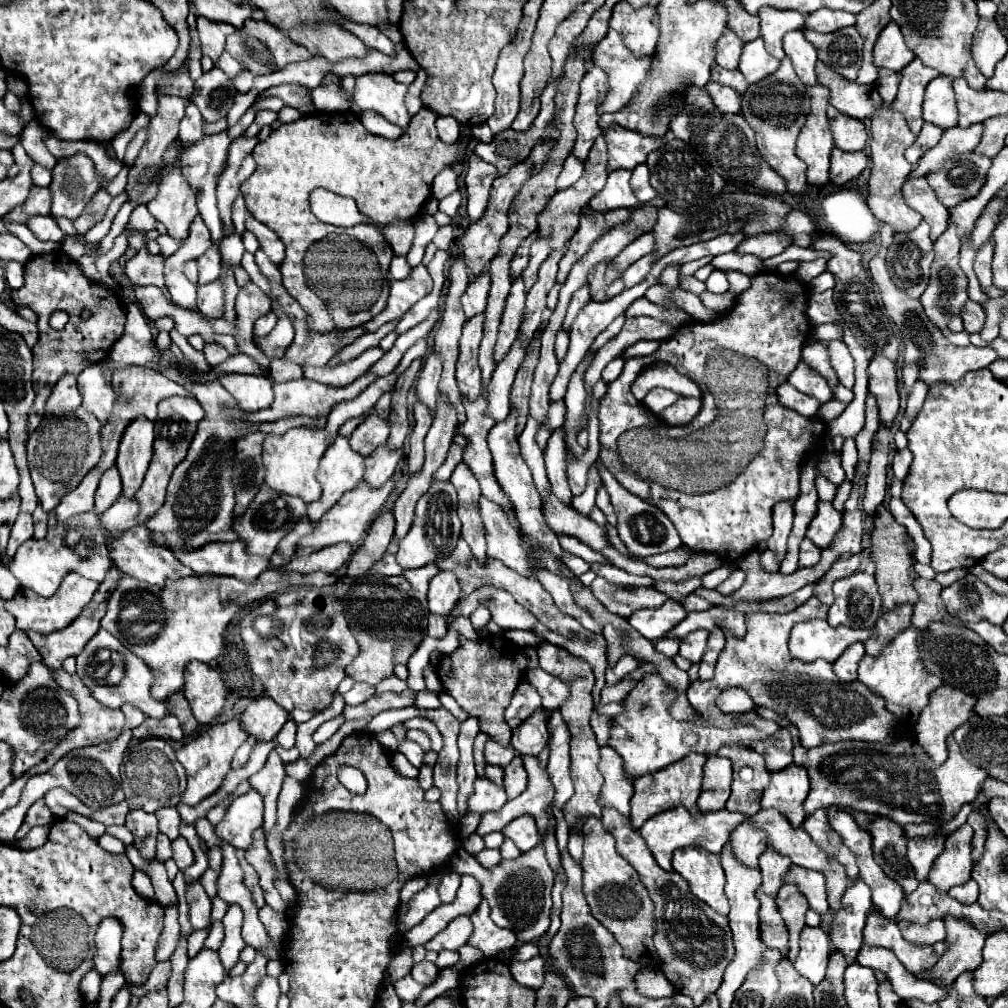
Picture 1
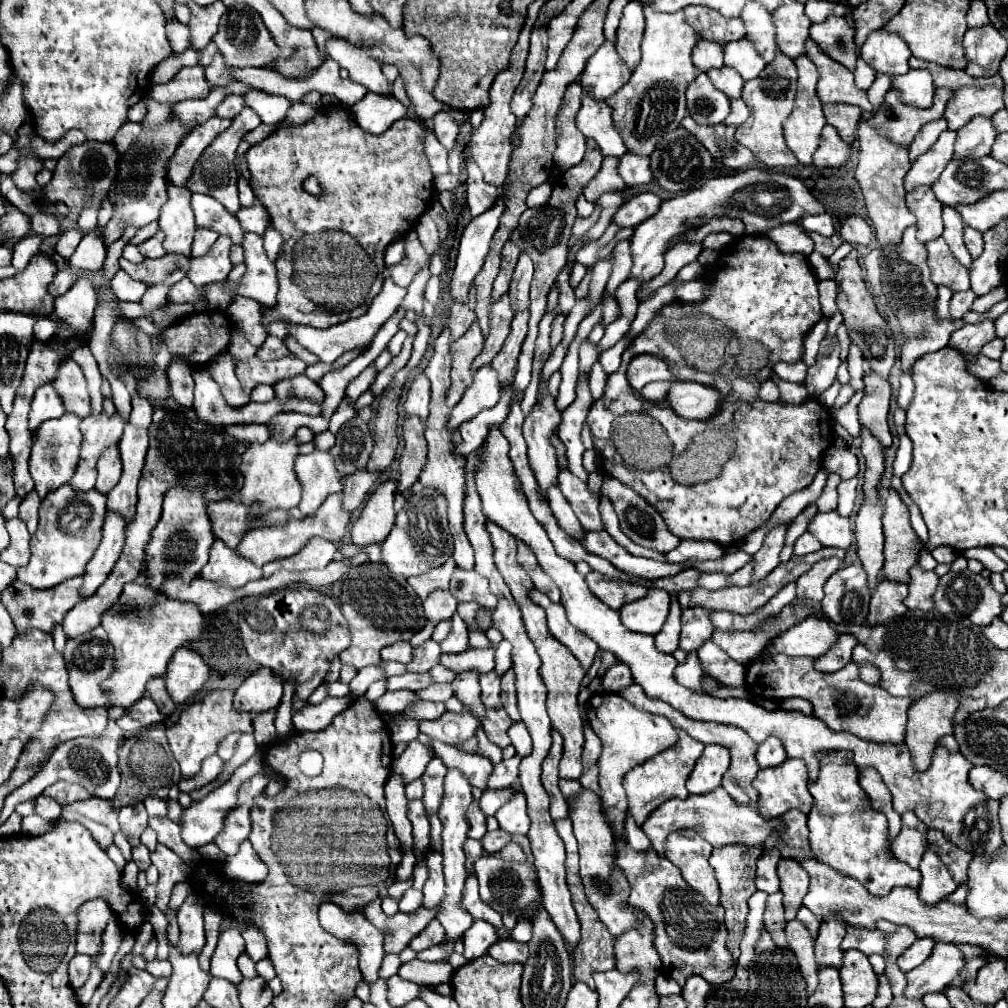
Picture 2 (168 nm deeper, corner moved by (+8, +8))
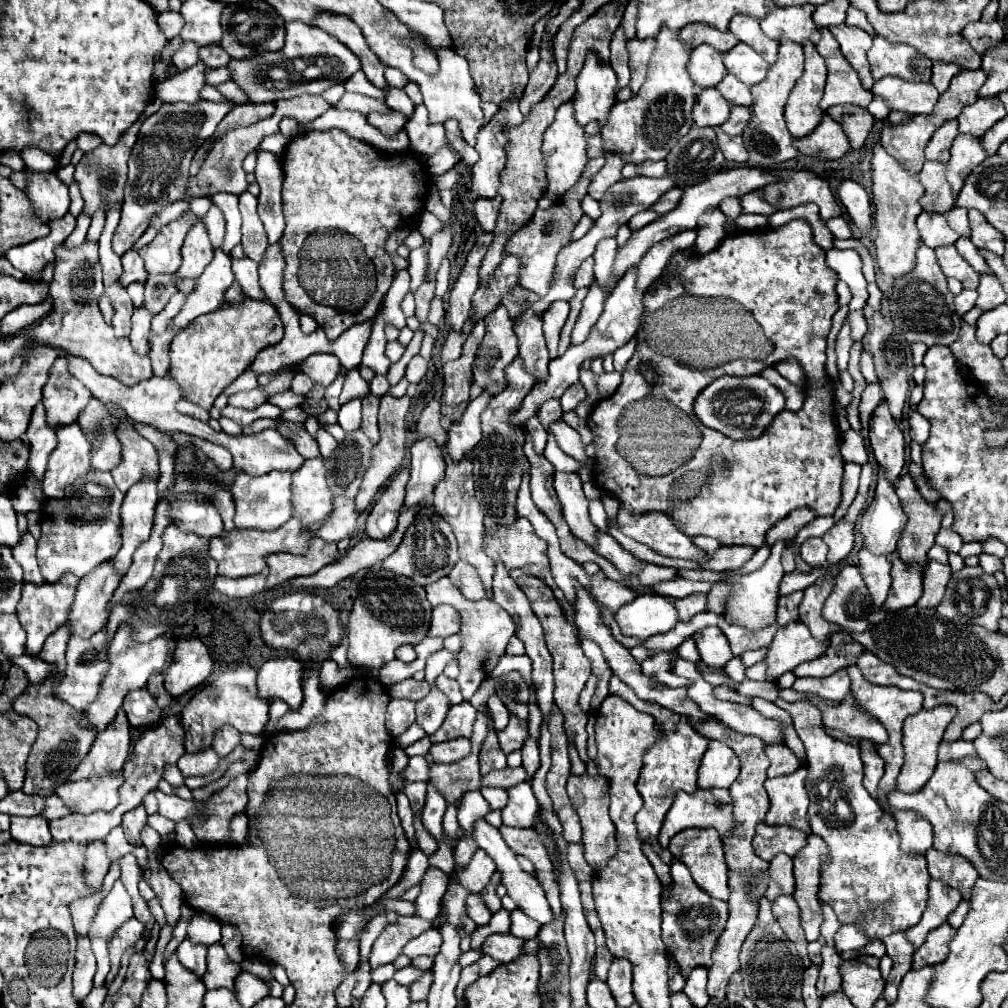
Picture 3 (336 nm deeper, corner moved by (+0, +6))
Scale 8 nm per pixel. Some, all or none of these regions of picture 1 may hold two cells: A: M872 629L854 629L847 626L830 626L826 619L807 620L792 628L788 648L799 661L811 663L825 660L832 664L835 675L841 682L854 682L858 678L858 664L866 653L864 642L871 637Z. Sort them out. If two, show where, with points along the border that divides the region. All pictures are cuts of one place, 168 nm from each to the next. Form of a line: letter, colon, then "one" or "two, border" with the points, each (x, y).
A: two, border (863, 643), (856, 641), (851, 644), (832, 665)

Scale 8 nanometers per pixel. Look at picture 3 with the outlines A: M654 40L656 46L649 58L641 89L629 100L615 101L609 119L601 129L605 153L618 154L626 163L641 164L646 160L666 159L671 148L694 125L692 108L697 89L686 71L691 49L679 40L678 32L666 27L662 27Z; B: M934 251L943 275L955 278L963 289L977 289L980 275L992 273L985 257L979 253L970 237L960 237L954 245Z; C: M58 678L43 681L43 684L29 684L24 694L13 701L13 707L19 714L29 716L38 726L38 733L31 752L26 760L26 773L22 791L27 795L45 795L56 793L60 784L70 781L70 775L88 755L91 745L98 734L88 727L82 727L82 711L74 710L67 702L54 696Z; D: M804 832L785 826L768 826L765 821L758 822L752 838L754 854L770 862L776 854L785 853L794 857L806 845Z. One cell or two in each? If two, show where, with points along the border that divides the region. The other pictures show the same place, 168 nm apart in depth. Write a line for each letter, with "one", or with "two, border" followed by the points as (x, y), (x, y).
A: one
B: two, border (954, 245), (965, 260), (979, 275)
C: one
D: one

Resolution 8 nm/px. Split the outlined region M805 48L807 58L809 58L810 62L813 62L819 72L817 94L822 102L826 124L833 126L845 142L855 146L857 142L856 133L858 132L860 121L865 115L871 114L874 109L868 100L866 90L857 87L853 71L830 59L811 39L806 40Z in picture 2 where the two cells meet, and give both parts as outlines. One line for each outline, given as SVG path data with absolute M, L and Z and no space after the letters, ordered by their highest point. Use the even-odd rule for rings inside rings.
M811 39L806 40L805 48L807 58L819 72L817 94L822 103L850 104L861 108L865 115L872 113L868 94L857 87L853 71L830 59Z
M822 103L822 110L826 124L833 126L845 142L855 146L858 125L865 116L864 111L858 106L840 103Z

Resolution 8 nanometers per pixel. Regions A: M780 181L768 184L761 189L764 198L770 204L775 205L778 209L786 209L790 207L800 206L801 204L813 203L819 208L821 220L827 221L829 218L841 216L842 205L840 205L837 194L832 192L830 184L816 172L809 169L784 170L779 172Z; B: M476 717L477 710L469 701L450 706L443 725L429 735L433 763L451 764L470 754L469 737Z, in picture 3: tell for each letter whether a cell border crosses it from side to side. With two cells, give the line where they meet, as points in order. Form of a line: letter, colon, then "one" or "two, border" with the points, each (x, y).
A: one
B: two, border (468, 738), (462, 736), (432, 744)

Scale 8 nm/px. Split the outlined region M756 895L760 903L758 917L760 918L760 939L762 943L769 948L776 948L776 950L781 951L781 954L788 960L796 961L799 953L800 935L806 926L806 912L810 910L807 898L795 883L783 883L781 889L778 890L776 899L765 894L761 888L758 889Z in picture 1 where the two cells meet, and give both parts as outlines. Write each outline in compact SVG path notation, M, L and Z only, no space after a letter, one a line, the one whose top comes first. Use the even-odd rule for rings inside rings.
M783 883L778 890L776 904L790 935L786 957L790 961L796 961L800 935L806 926L806 912L810 910L808 900L795 883Z
M761 888L756 892L760 903L760 939L769 948L776 948L786 957L789 950L790 935L787 933L785 921L779 913L776 899L765 894Z

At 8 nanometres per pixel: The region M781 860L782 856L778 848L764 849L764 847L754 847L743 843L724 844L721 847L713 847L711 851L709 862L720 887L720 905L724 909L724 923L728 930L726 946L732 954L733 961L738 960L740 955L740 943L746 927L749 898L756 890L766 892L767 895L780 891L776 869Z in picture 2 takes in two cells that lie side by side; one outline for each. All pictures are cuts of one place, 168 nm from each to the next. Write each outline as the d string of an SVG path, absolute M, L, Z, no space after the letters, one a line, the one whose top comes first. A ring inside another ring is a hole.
M743 843L724 844L721 847L713 847L709 862L713 867L715 877L720 887L720 905L724 909L724 923L728 930L727 949L732 954L733 961L740 955L740 943L743 939L748 914L749 898L756 892L756 861L764 847L754 847Z
M778 848L764 849L756 861L755 884L757 890L766 892L767 895L780 891L780 881L776 869L781 860L782 856Z

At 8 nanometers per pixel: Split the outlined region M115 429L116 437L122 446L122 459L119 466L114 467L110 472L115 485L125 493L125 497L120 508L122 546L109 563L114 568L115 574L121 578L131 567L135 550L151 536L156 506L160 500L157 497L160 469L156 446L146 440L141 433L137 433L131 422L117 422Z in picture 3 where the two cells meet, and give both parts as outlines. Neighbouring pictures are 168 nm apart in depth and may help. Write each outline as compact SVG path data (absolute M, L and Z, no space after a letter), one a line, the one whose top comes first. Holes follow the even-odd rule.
M117 422L115 429L116 437L122 446L122 459L119 466L110 472L117 488L126 493L143 479L159 480L159 456L156 446L141 433L137 433L131 422Z
M146 478L125 493L120 508L122 546L109 561L119 578L131 567L135 550L151 536L160 500L157 497L157 483L155 479Z

